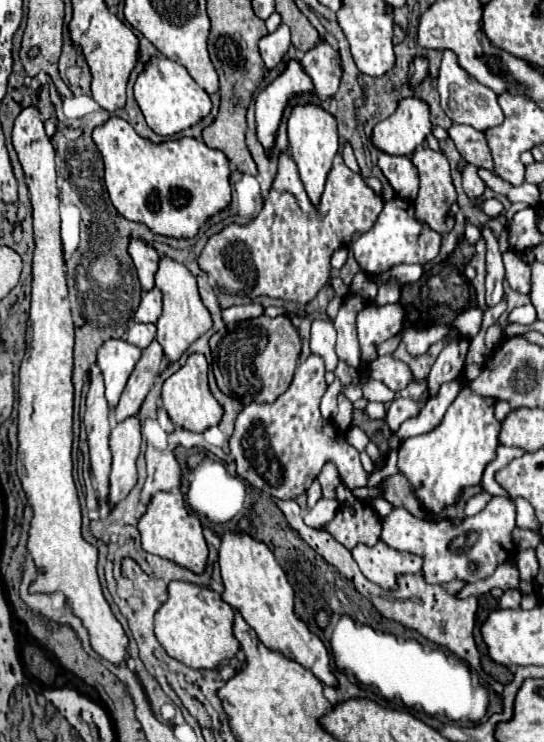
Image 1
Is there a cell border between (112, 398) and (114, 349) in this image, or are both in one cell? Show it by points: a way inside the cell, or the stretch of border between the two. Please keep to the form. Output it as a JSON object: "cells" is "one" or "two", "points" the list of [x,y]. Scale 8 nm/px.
{"cells":"one","points":[[115,384],[115,363]]}

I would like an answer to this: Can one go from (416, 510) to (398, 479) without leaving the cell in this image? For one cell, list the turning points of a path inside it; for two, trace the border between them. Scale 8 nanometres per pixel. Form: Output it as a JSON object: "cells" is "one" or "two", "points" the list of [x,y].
{"cells":"one","points":[[401,495]]}

